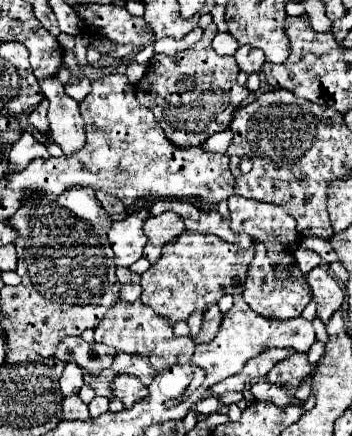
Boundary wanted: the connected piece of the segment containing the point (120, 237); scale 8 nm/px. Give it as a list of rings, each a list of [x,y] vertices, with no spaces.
[[[139,208],[135,214],[129,214],[125,220],[113,222],[109,230],[109,242],[115,252],[115,264],[129,268],[135,260],[141,258],[143,248],[147,244],[147,236],[143,234],[143,222],[147,218],[147,210]]]

